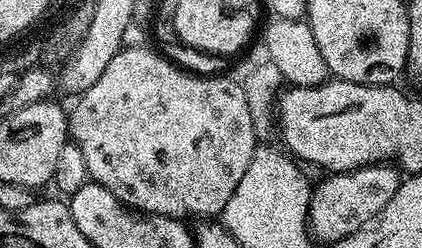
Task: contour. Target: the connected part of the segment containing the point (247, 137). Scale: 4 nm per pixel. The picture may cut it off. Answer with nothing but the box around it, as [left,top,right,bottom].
[68,47,258,221]

